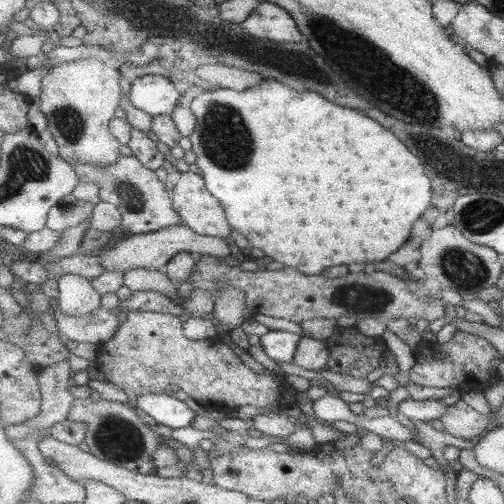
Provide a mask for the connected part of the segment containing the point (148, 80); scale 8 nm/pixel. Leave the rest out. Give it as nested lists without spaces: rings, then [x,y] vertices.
[[[140,73],[125,90],[133,106],[154,118],[171,114],[183,94],[167,75]]]

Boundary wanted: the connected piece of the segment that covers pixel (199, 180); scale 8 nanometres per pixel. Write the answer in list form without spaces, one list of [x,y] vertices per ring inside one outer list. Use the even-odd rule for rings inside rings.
[[[182,173],[171,194],[183,224],[189,225],[197,234],[225,238],[233,232],[225,207],[207,191],[202,174]]]

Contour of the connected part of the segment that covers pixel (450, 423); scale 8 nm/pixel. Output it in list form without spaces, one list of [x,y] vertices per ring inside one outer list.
[[[462,399],[451,405],[439,419],[445,432],[469,441],[480,439],[489,428],[488,414],[479,413]]]

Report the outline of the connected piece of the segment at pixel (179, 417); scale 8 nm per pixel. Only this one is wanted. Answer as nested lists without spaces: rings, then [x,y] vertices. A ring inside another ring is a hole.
[[[144,394],[138,400],[138,407],[151,416],[157,423],[172,428],[192,426],[196,417],[193,409],[185,402],[167,394]]]

